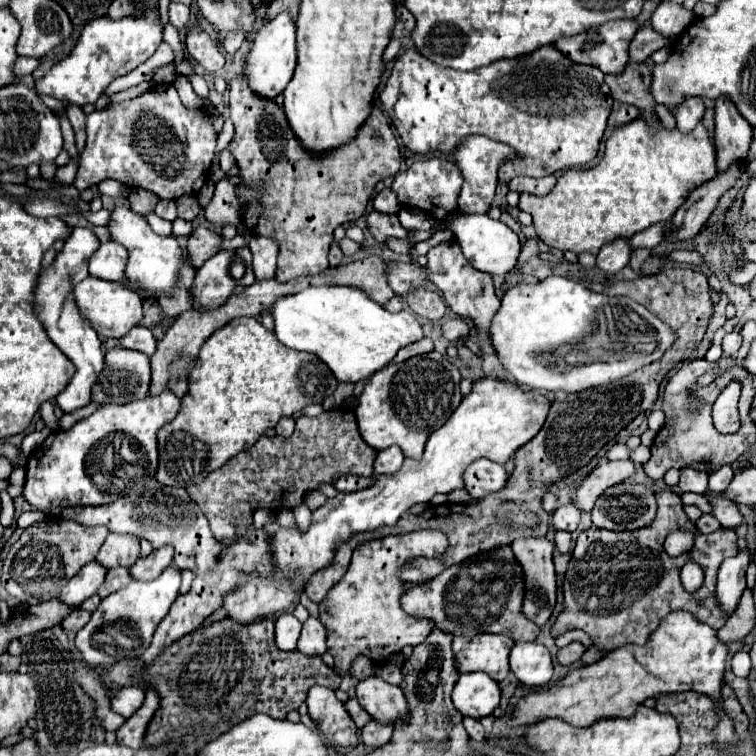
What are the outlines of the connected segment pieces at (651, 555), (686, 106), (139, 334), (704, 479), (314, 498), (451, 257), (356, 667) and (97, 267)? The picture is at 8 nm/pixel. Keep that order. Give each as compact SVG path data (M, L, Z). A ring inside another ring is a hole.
M660 491L660 493L656 493L656 503L658 503L656 519L642 529L636 529L636 531L606 531L606 529L590 527L590 529L586 529L578 535L578 539L574 543L572 559L570 559L566 575L564 575L564 585L562 585L562 589L564 589L564 609L552 625L554 637L558 637L558 635L562 635L570 629L582 629L584 633L588 633L594 647L598 647L600 651L614 651L614 649L618 649L626 643L646 643L650 633L658 627L658 623L670 611L678 611L678 609L690 611L700 621L712 625L714 629L720 629L726 623L728 615L716 599L716 571L718 571L718 565L726 557L732 557L732 555L738 553L736 531L720 529L720 531L710 533L710 535L696 535L696 545L688 555L668 557L668 553L662 547L668 533L672 533L674 529L686 529L686 531L696 533L698 529L694 529L694 523L686 517L686 513L682 509L682 501L676 493ZM686 561L696 561L698 565L702 565L702 569L706 573L704 585L696 593L686 593L680 585L678 571Z
M684 97L672 111L676 125L682 133L688 133L696 127L696 123L702 119L704 115L704 103L700 97Z
M136 325L134 329L130 329L130 333L124 335L120 341L122 341L122 347L142 351L148 357L156 351L156 339L154 339L152 331L148 327L144 327L144 325Z
M690 467L680 469L680 483L678 487L682 491L692 491L692 493L706 493L708 487L708 473L704 471L696 471Z
M313 491L306 495L304 503L311 511L315 511L318 507L324 505L326 499L327 497L320 491Z
M444 241L436 247L432 247L426 255L428 263L426 269L430 271L430 281L440 289L446 305L460 317L470 317L476 325L476 329L480 333L486 335L486 339L490 339L490 321L494 317L494 313L500 309L500 299L494 293L492 287L492 277L488 273L482 273L478 269L474 269L466 257L462 255L462 251L458 249L456 241Z
M356 657L354 659L354 665L350 669L350 675L354 679L364 679L364 677L368 677L372 673L374 673L374 663L368 657Z
M116 241L102 243L100 249L90 257L90 275L106 281L122 281L128 253Z

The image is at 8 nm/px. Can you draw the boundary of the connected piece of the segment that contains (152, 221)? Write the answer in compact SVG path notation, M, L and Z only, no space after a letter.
M154 211L146 215L146 221L148 221L148 225L152 227L152 231L158 233L158 235L170 235L170 233L172 233L172 223L166 221L166 219L160 219Z

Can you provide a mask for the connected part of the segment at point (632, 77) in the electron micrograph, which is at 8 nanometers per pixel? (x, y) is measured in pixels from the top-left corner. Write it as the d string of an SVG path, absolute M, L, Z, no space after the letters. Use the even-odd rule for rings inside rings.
M628 61L626 69L620 75L604 75L606 85L610 87L610 95L622 103L636 105L642 117L652 117L654 99L650 95L652 75L644 63Z

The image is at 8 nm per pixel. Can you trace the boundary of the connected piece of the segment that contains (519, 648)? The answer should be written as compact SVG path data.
M516 643L510 653L510 669L528 687L544 687L552 679L552 657L542 643Z

